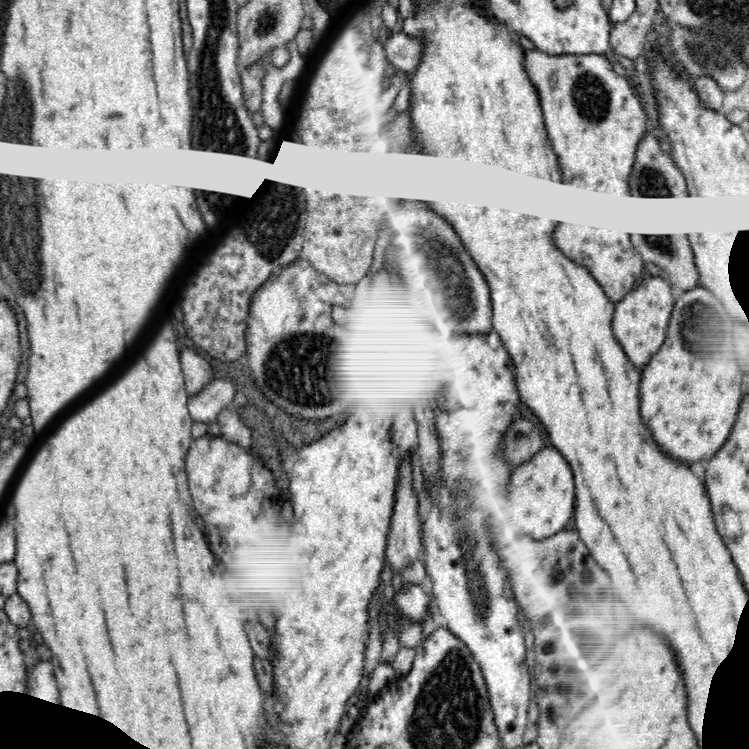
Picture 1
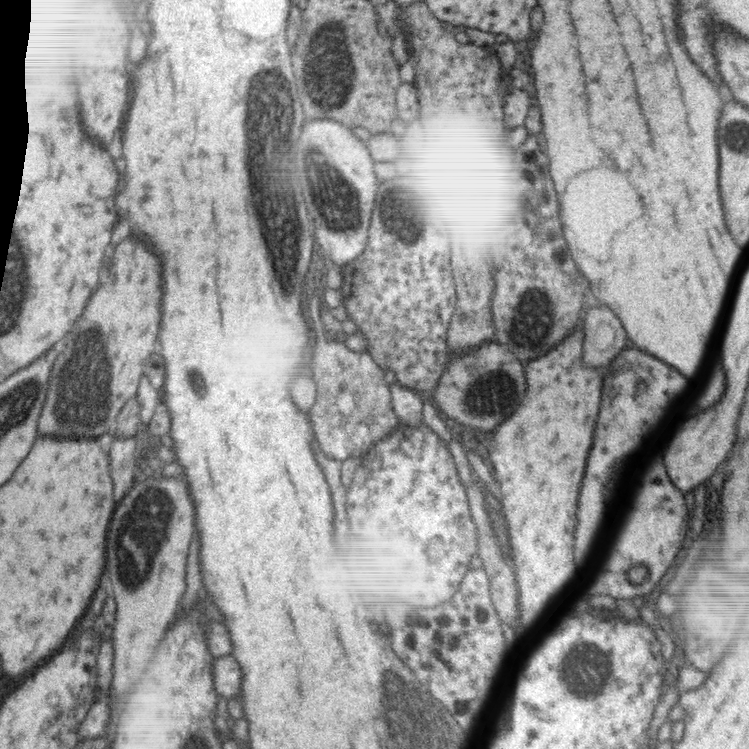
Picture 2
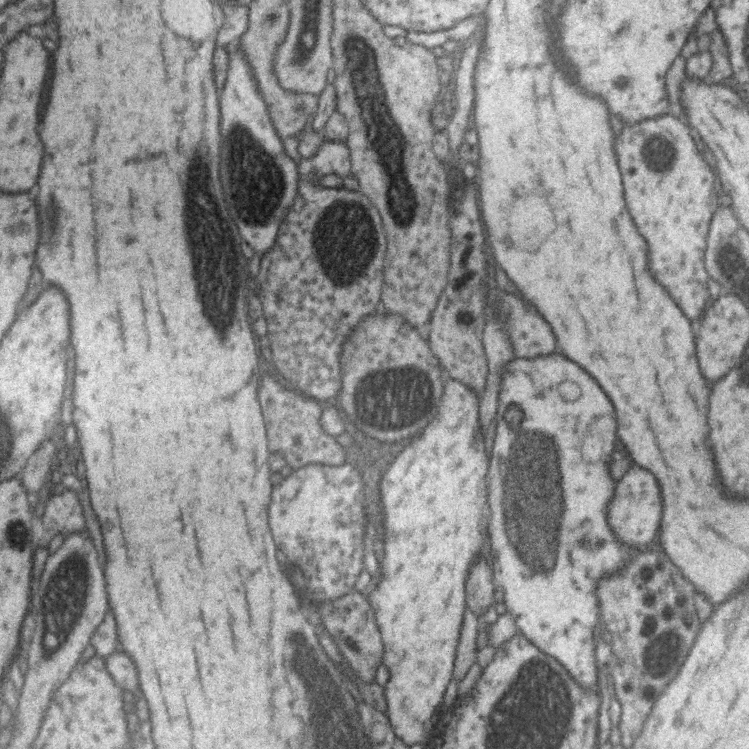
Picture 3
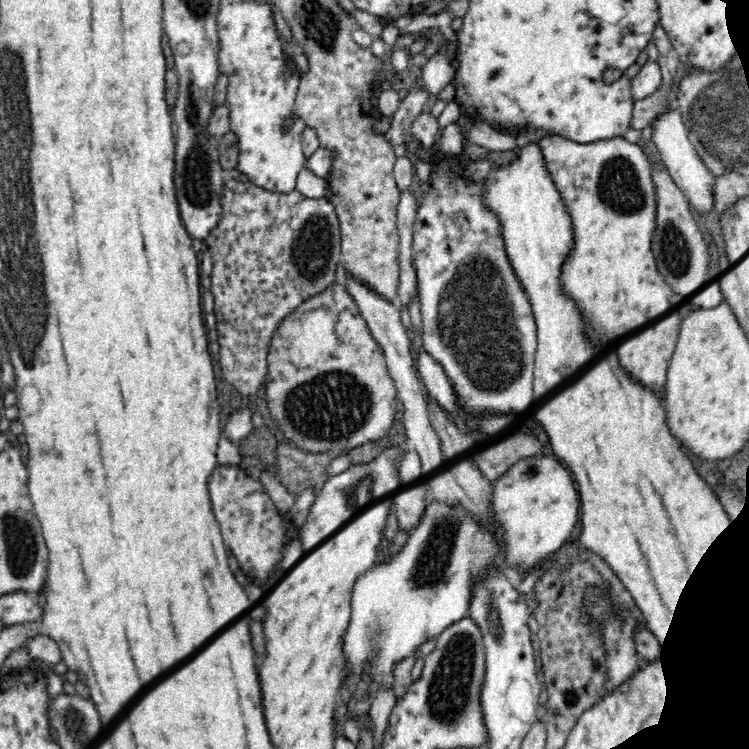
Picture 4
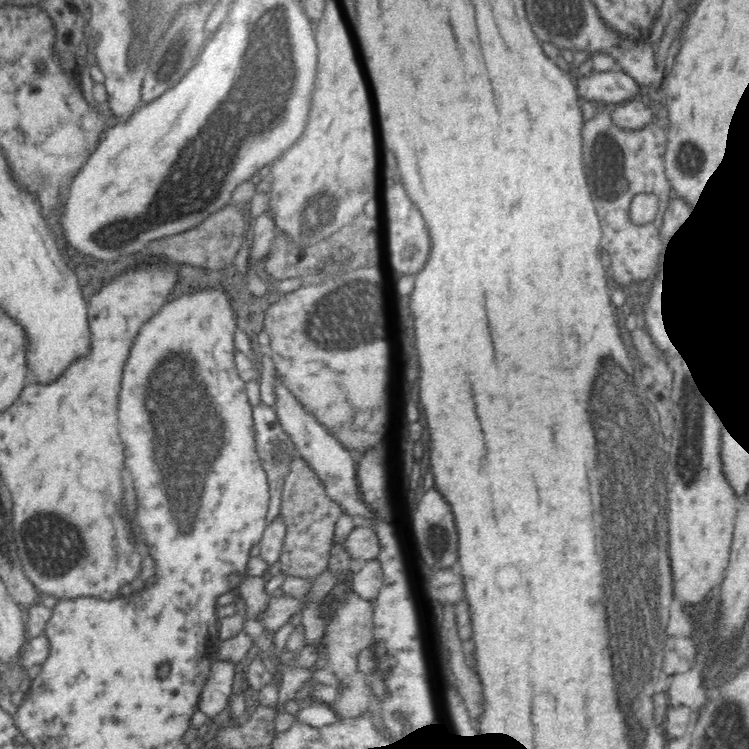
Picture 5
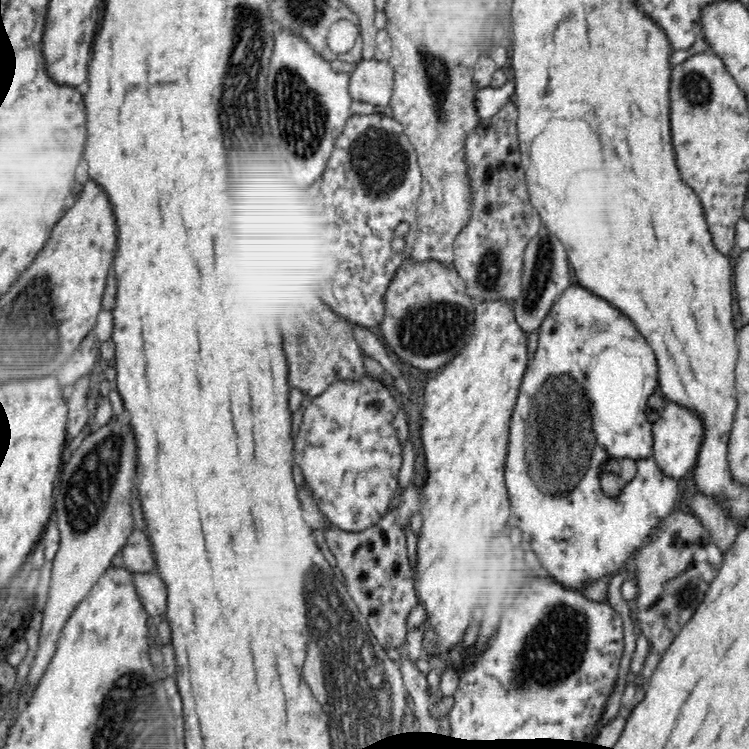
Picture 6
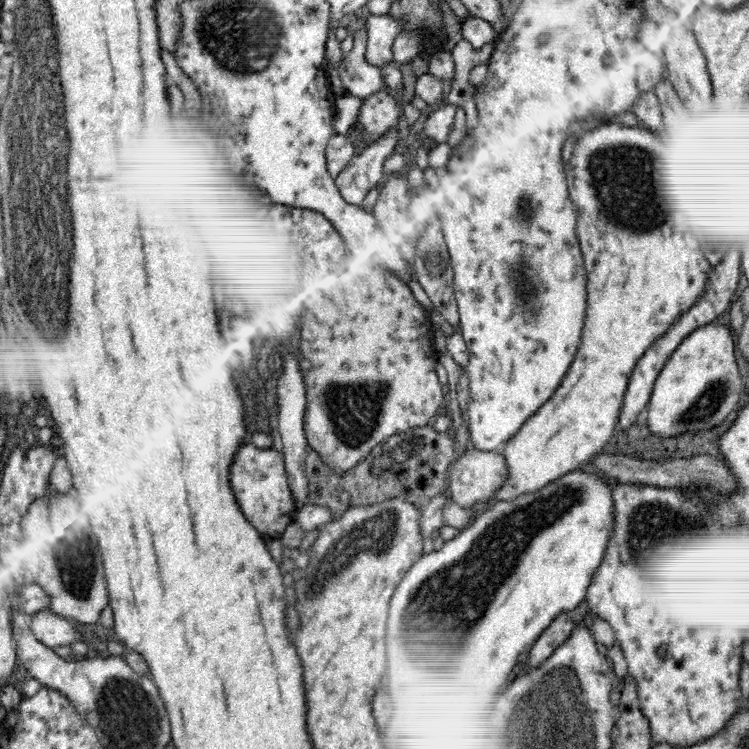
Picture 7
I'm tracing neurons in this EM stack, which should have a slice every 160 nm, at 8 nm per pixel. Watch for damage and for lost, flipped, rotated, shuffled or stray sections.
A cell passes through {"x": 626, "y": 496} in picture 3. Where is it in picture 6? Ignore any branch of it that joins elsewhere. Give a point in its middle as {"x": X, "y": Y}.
{"x": 677, "y": 436}

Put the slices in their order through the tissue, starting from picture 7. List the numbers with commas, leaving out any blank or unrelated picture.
7, 5, 4, 1, 3, 6, 2

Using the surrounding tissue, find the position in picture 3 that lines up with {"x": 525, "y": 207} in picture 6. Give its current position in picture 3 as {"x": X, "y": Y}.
{"x": 489, "y": 272}

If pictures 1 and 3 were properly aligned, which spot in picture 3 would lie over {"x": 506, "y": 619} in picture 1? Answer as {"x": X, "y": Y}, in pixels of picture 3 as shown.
{"x": 581, "y": 619}

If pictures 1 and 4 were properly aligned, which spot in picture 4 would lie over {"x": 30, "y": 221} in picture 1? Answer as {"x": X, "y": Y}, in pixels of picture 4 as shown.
{"x": 21, "y": 224}

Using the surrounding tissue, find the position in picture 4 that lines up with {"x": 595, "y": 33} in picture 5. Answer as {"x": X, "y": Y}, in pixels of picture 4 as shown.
{"x": 33, "y": 693}

